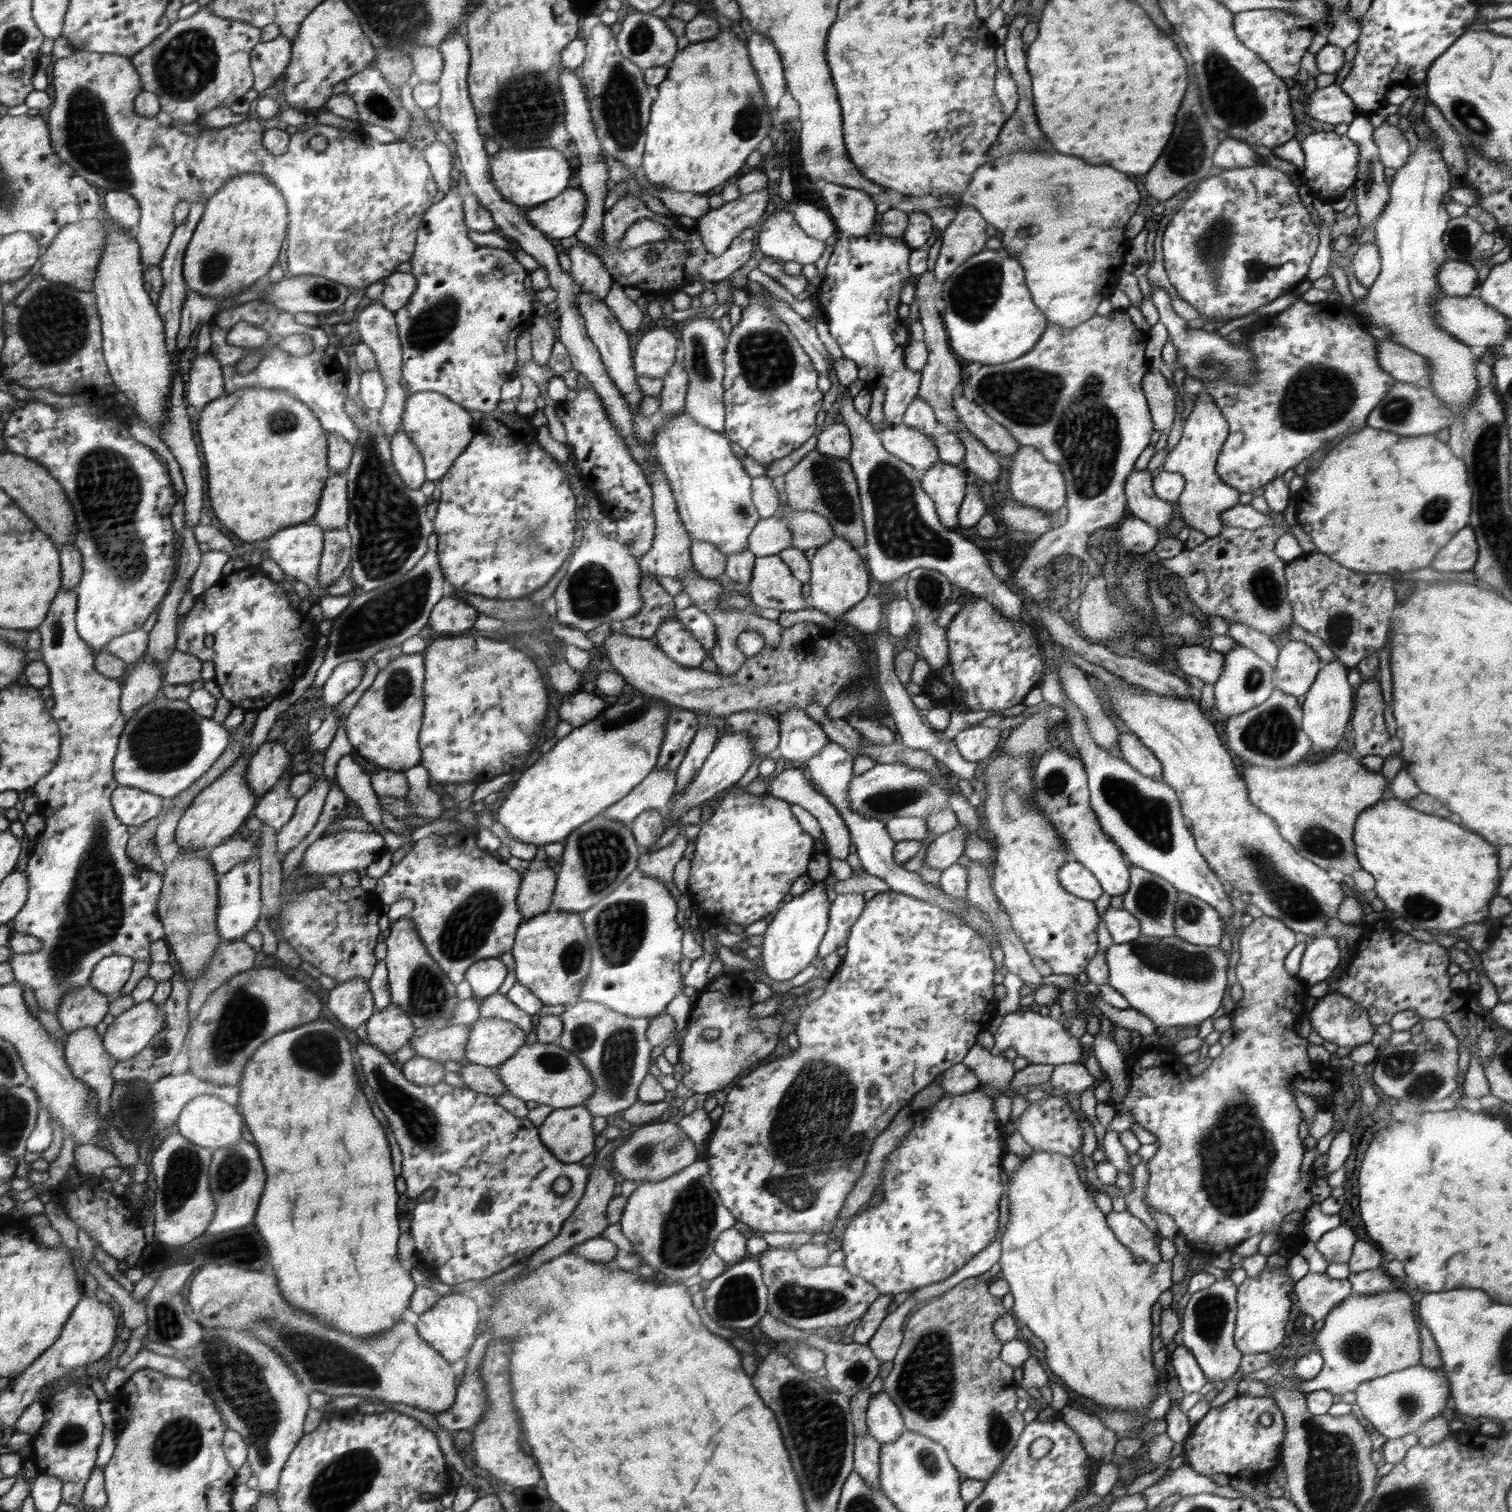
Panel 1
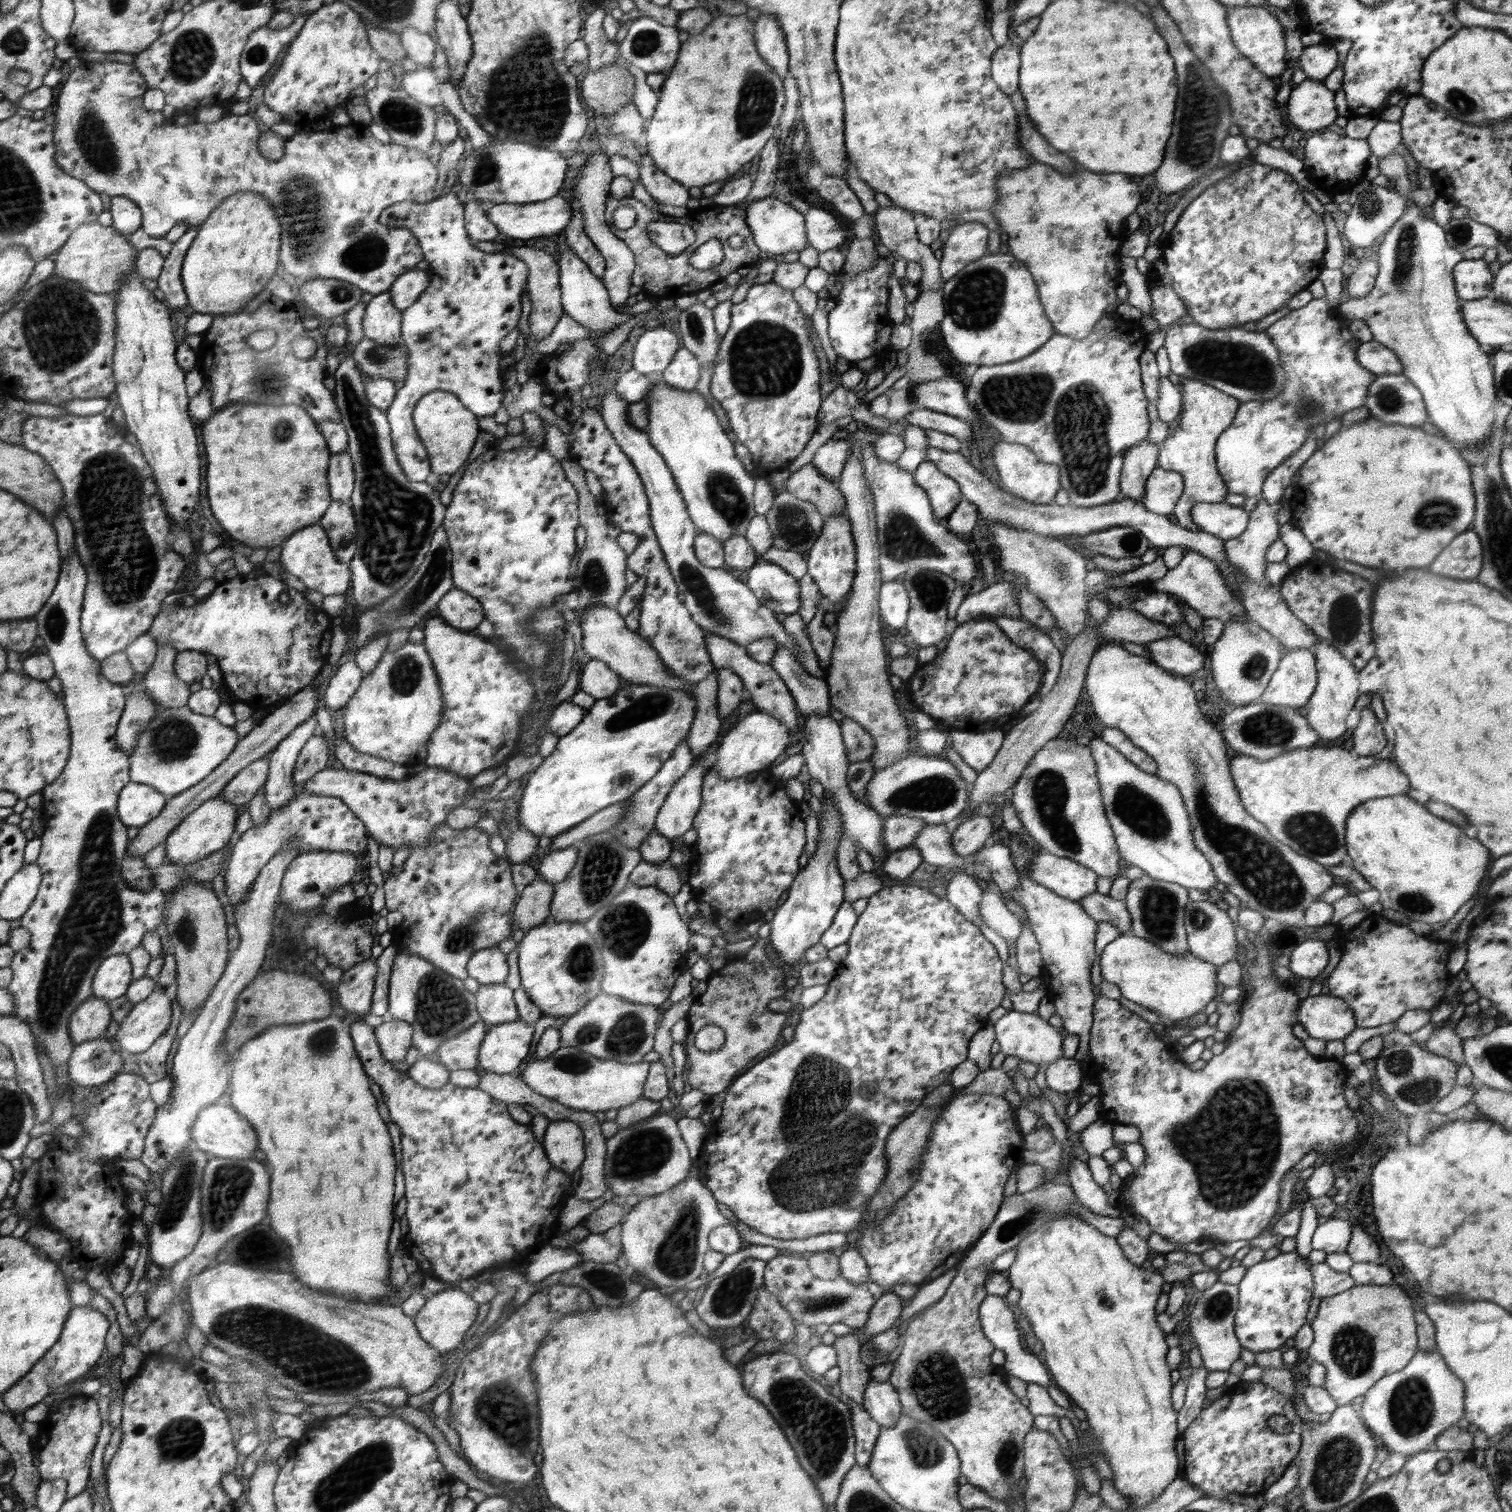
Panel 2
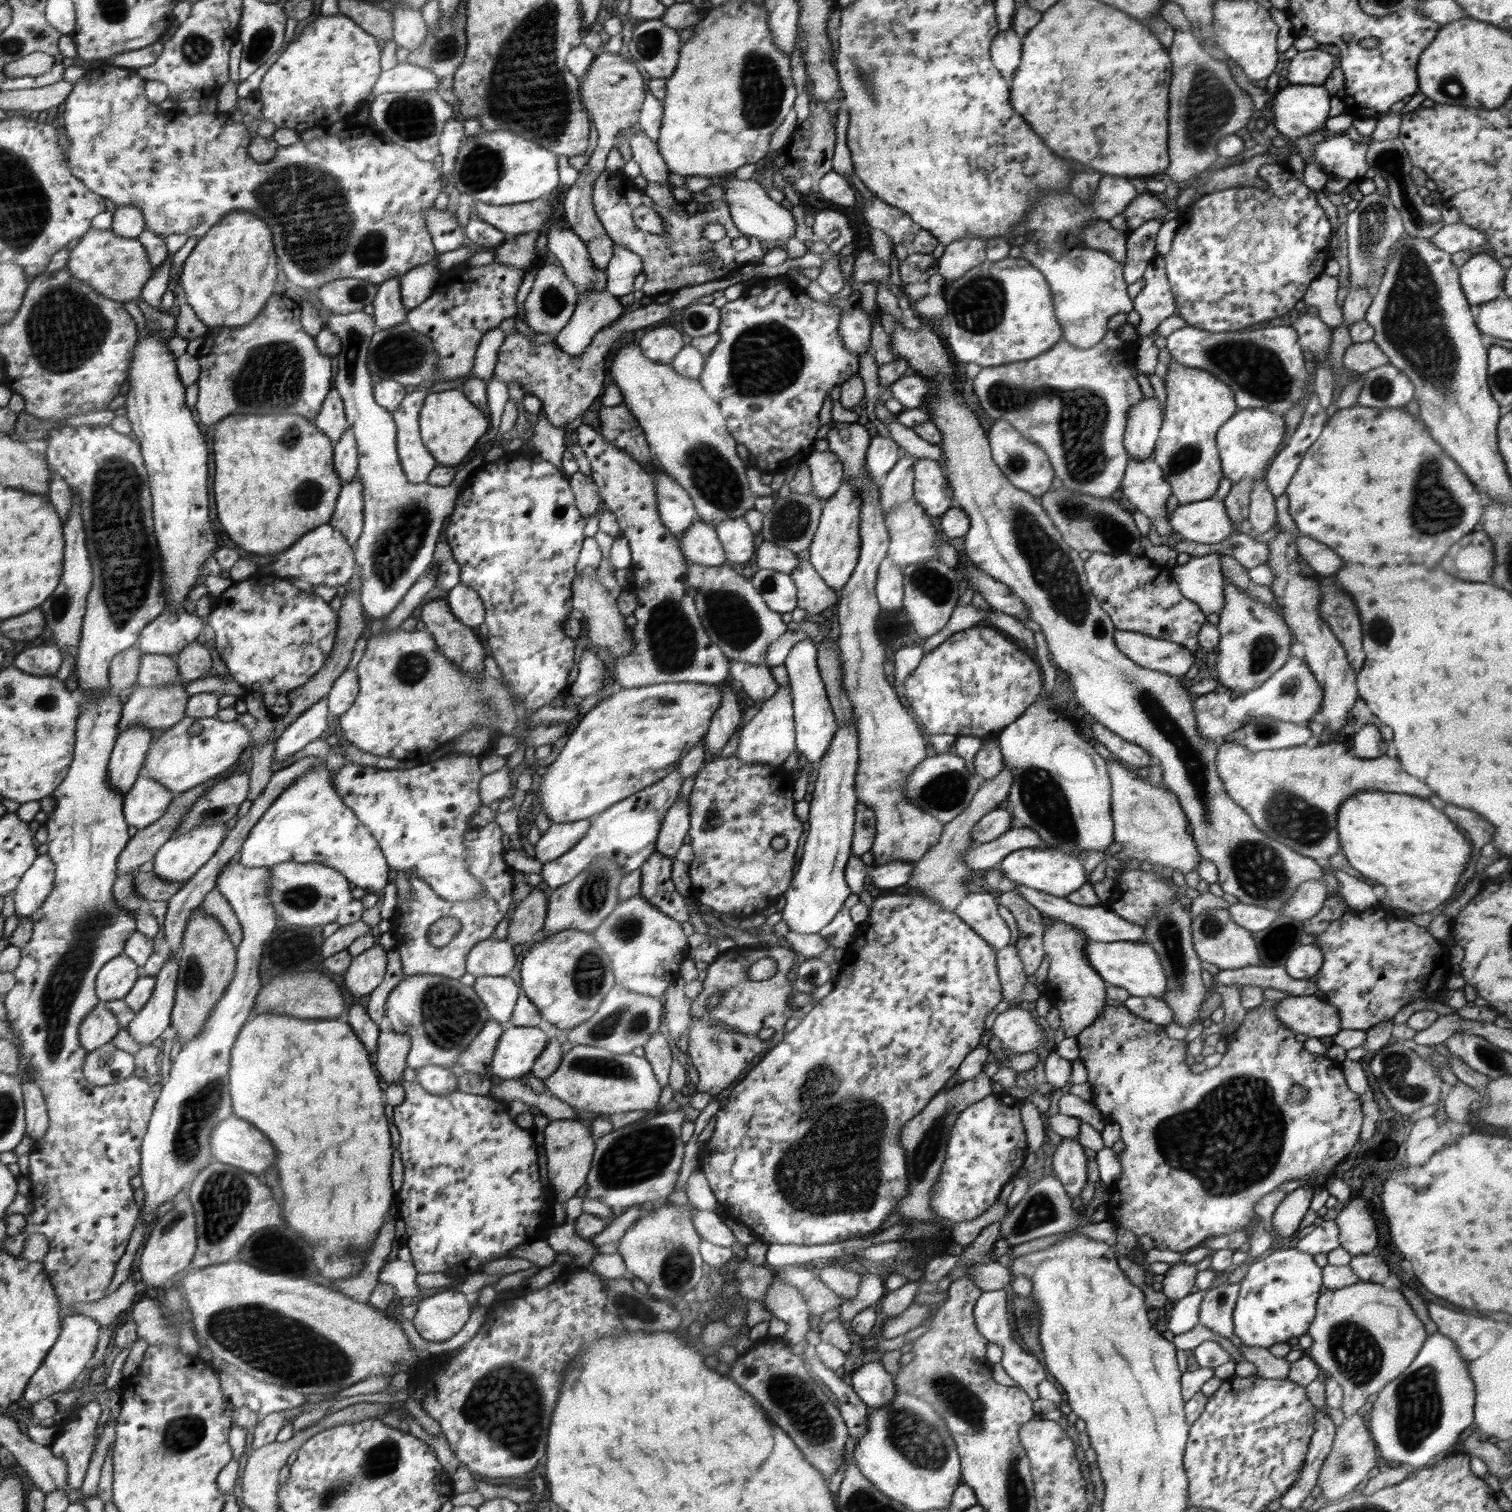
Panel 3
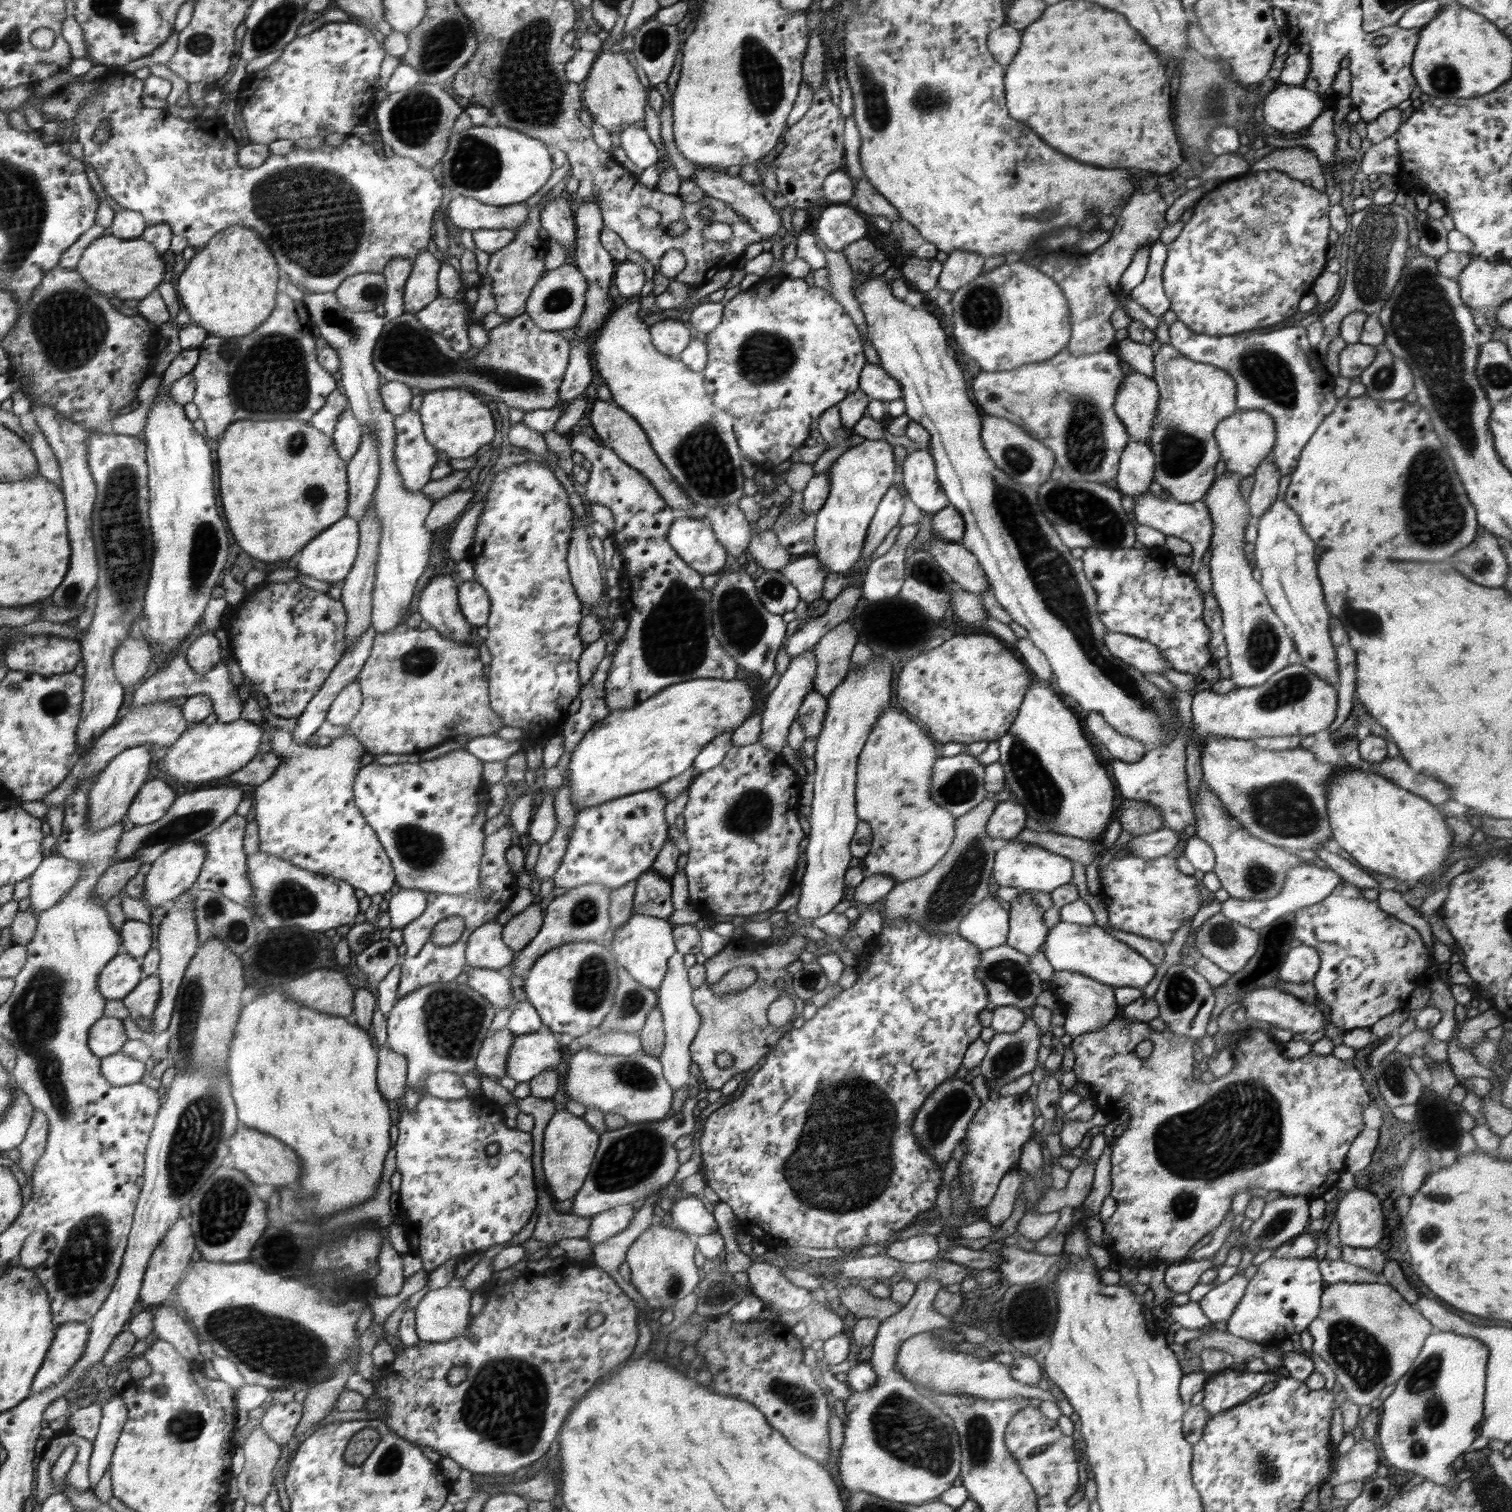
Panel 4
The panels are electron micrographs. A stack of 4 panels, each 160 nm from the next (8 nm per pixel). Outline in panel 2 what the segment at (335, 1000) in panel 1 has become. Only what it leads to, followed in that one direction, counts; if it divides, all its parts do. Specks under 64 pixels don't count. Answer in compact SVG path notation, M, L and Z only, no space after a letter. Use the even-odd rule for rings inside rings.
M374 960L362 962L342 973L337 984L338 1002L346 1011L360 1017L371 1012L377 973L378 966Z

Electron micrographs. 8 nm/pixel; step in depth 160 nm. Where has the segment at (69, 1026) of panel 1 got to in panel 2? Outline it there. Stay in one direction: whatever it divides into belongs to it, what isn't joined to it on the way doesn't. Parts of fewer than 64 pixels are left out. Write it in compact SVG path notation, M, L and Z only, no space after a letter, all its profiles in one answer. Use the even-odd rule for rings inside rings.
M93 996L76 1011L71 1021L71 1036L75 1044L103 1038L112 1024L112 1007L108 999Z

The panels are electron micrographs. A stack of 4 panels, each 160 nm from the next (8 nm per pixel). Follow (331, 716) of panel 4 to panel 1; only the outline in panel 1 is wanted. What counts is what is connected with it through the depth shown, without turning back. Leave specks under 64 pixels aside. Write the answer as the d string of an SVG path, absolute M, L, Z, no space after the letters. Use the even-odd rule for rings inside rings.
M350 661L340 665L324 683L320 698L326 704L337 705L360 684L365 670L366 662Z

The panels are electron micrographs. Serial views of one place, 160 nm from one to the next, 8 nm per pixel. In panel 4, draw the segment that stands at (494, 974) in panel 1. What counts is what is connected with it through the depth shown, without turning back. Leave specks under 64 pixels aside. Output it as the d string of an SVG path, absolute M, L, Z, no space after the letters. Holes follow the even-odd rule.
M487 922L471 934L466 948L468 966L498 970L512 964L514 952L507 943L502 942L502 925Z

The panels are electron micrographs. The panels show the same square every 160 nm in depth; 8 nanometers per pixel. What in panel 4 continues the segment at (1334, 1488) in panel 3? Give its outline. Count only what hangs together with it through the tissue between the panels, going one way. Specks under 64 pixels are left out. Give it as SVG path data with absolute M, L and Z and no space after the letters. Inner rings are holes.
M1365 1438L1360 1441L1355 1440L1352 1449L1336 1459L1327 1483L1335 1487L1364 1479L1366 1476L1375 1476L1380 1462L1382 1461L1376 1440L1368 1441Z

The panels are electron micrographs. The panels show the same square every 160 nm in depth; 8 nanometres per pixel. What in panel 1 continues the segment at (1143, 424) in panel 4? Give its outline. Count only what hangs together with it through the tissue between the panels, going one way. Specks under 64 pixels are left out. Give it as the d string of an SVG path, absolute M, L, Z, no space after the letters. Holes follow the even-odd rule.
M1148 469L1130 472L1124 485L1128 513L1149 526L1168 528L1174 504L1154 494L1153 475Z

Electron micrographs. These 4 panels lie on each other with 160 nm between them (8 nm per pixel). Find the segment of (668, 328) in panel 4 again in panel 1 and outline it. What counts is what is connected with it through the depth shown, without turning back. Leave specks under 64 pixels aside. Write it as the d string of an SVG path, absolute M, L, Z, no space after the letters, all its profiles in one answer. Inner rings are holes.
M657 326L644 333L633 350L633 365L638 375L662 378L671 370L678 338L670 330Z

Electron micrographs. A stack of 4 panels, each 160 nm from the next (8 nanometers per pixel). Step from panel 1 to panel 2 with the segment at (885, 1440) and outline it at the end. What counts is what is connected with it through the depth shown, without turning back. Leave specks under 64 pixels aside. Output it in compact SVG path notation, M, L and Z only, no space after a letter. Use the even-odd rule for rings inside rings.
M872 1377L864 1389L863 1407L871 1414L871 1417L883 1427L891 1427L901 1417L901 1402L896 1389L888 1382L879 1382Z

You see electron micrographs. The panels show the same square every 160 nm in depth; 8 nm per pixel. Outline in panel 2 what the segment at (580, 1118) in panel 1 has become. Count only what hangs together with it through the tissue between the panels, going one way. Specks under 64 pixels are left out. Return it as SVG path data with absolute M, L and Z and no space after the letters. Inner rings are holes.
M571 1120L550 1121L543 1142L555 1169L577 1176L586 1157L586 1138L579 1123Z

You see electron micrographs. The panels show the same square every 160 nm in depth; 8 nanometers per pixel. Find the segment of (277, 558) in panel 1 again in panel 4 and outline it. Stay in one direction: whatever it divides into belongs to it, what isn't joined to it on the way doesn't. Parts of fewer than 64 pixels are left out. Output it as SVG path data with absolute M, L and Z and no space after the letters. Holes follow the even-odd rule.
M345 516L336 522L331 528L324 530L319 537L312 539L310 543L293 559L296 570L300 574L312 576L318 580L325 580L330 584L344 580L354 568L359 553L359 522L356 519Z

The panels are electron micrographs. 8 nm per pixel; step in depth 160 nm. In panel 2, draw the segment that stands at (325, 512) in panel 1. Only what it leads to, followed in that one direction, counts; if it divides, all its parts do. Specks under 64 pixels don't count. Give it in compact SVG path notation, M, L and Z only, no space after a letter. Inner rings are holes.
M347 450L331 455L328 475L334 501L350 501L355 476L353 462Z

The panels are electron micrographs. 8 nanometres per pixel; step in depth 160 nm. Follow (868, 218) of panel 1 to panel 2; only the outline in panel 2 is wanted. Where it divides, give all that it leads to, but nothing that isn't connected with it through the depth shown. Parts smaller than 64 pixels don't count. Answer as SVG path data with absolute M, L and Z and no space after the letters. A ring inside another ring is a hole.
M827 176L818 187L818 192L821 198L832 202L832 206L848 220L858 220L864 214L863 204L860 204L861 199L844 179Z

